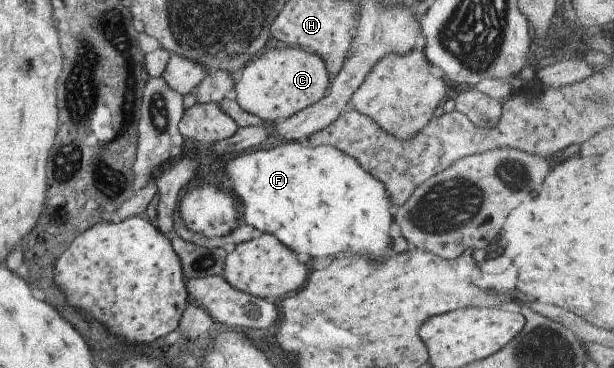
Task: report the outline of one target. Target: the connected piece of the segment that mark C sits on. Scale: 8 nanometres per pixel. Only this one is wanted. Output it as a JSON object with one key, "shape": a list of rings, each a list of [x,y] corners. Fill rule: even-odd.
{"shape":[[[301,47],[274,48],[238,71],[235,101],[246,113],[258,116],[266,124],[276,124],[318,102],[327,93],[330,80],[325,62],[316,53]]]}

